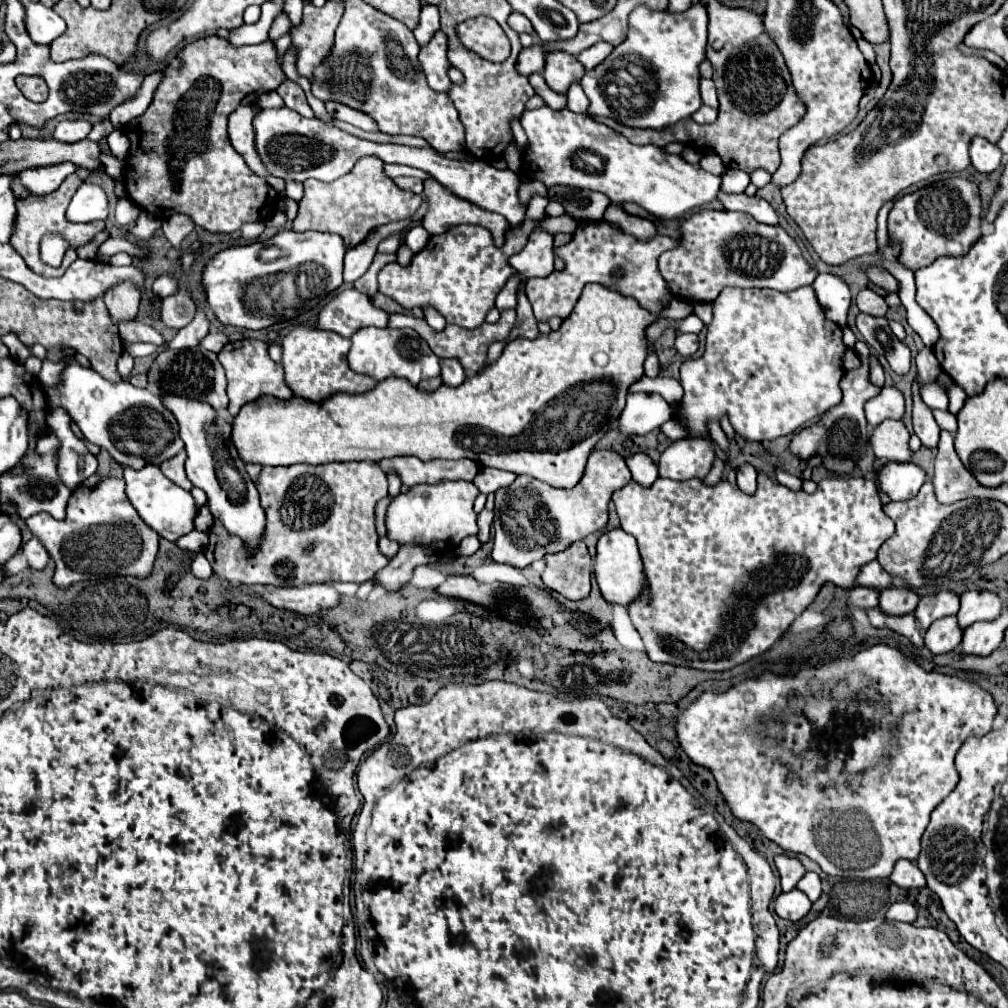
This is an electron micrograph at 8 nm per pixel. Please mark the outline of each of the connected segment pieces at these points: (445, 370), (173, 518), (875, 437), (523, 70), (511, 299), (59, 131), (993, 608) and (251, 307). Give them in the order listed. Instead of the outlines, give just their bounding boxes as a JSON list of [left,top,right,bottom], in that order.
[[441,358,465,388],[125,466,197,542],[871,420,913,462],[517,44,545,76],[495,274,521,312],[53,120,91,144],[957,590,1001,630],[203,230,345,330]]

